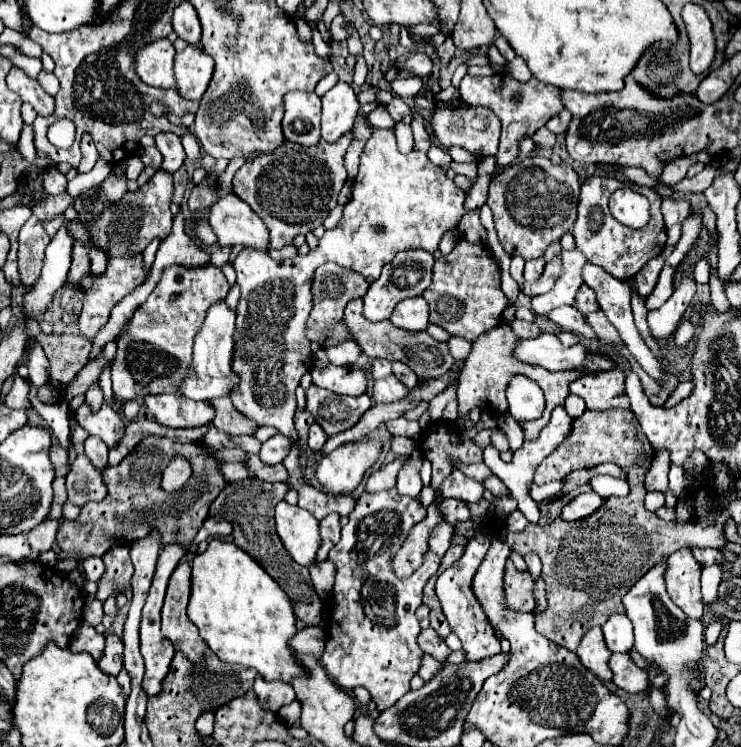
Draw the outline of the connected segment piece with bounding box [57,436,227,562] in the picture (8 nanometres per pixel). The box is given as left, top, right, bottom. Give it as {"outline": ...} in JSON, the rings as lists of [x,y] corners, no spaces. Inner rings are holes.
{"outline":[[[161,436],[143,438],[119,466],[107,466],[103,472],[109,488],[107,498],[85,504],[77,520],[63,520],[57,532],[57,544],[61,548],[59,558],[75,558],[83,562],[91,556],[103,556],[113,546],[127,546],[139,538],[147,538],[153,530],[159,532],[161,546],[175,542],[187,546],[187,542],[193,542],[199,526],[207,518],[211,502],[227,484],[211,448],[199,442],[181,444]],[[175,456],[187,458],[193,474],[181,490],[169,494],[161,488],[161,476]]]}

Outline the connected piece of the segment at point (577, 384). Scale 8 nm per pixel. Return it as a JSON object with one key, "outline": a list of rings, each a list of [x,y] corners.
{"outline":[[[615,368],[601,374],[587,374],[575,380],[571,392],[581,396],[589,410],[607,410],[607,408],[629,408],[629,398],[625,394],[625,372]]]}

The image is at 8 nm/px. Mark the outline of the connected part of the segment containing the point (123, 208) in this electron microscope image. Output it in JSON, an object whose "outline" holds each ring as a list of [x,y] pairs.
{"outline":[[[157,170],[155,176],[149,180],[149,184],[141,186],[137,194],[127,194],[115,204],[111,204],[107,210],[101,210],[99,218],[87,222],[87,232],[97,248],[101,248],[109,256],[123,256],[131,258],[135,254],[141,254],[145,246],[153,240],[165,240],[173,226],[173,214],[169,210],[169,202],[173,196],[173,178],[171,174],[163,174],[163,170]]]}

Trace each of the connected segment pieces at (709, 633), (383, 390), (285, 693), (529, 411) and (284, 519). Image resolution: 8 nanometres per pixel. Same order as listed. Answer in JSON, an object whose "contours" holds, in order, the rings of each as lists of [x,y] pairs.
{"contours":[[[[713,620],[705,626],[705,646],[713,646],[717,642],[721,628],[723,628],[723,620]]],[[[387,376],[383,380],[375,380],[375,384],[373,384],[373,400],[375,402],[389,404],[389,402],[403,398],[403,394],[407,394],[407,388],[399,380],[395,380],[393,376]]],[[[257,676],[253,690],[263,710],[271,710],[271,712],[279,712],[281,706],[295,700],[295,690],[287,682],[267,682],[261,676]]],[[[511,378],[511,386],[507,388],[507,400],[509,414],[519,424],[537,420],[545,408],[543,390],[539,390],[539,386],[535,386],[535,382],[531,382],[529,378]]],[[[285,500],[275,508],[277,534],[295,562],[301,566],[313,566],[317,562],[317,550],[321,546],[319,522],[307,510],[289,506]]]]}

